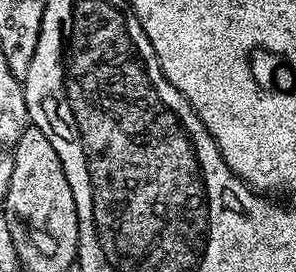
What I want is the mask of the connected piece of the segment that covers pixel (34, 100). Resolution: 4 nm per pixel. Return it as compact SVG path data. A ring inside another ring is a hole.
M38 41L37 53L33 55L30 71L23 83L27 118L37 129L41 129L41 133L45 133L45 137L49 137L53 149L57 149L65 177L87 179L87 171L83 171L83 151L79 151L79 139L75 139L75 119L71 119L71 111L67 111L67 103L63 103L63 91L59 91L59 67L55 67L55 55L59 55L59 43Z

